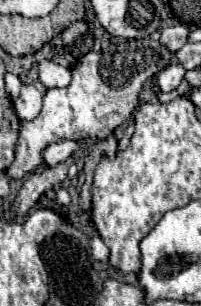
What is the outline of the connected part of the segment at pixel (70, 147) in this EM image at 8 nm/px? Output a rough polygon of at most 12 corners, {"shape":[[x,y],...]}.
{"shape":[[62,141],[44,149],[46,165],[70,159],[82,149],[78,141]]}

